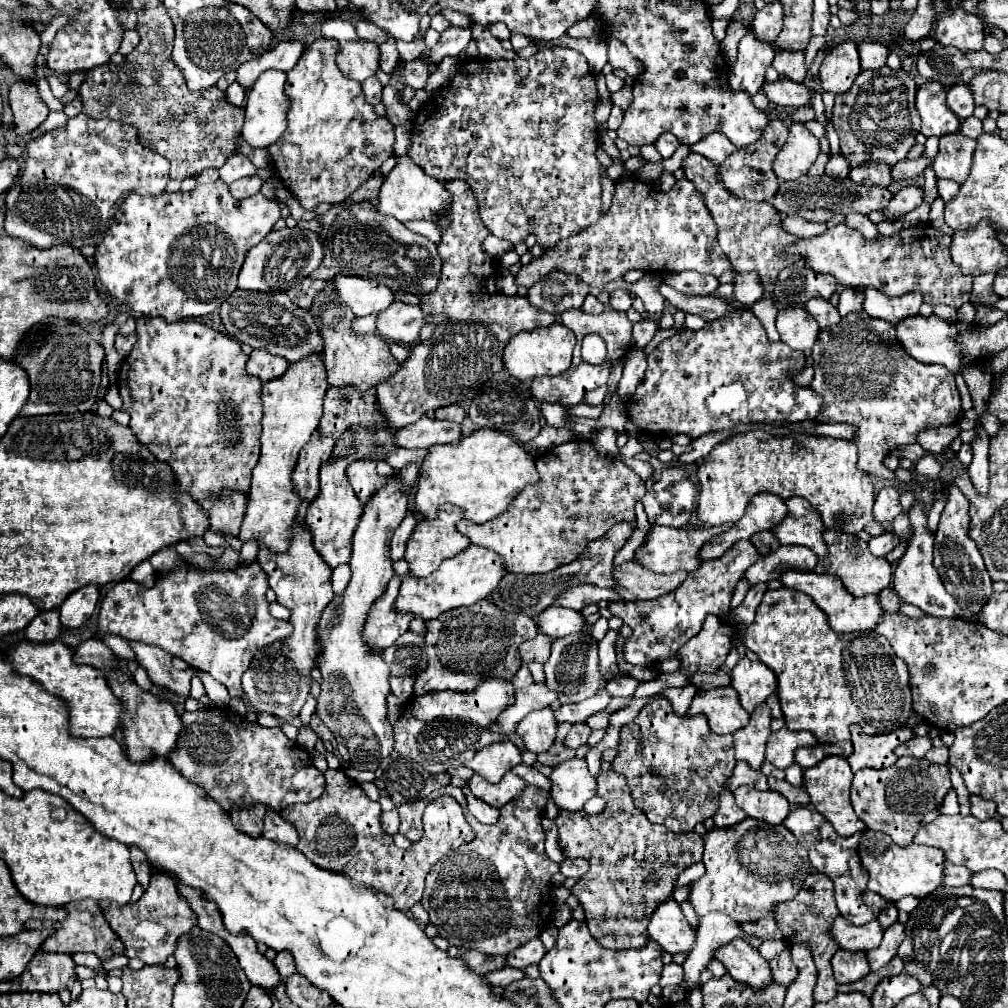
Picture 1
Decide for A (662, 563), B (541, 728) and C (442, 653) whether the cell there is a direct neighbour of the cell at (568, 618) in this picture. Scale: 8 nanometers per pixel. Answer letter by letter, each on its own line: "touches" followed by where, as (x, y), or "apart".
A: apart
B: apart
C: touches (536, 625)

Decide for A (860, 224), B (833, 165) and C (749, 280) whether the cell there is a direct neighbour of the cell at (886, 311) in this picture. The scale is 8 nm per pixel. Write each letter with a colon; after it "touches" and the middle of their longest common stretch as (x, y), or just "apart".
A: apart
B: apart
C: apart

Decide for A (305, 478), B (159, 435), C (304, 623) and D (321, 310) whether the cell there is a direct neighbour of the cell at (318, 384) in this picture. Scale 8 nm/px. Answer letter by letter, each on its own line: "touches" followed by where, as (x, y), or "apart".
A: touches (294, 468)
B: touches (259, 437)
C: touches (288, 546)
D: touches (326, 372)

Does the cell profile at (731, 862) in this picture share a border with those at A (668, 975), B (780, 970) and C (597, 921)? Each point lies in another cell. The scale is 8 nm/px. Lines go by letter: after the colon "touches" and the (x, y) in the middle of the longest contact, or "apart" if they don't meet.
A: apart
B: apart
C: touches (703, 849)

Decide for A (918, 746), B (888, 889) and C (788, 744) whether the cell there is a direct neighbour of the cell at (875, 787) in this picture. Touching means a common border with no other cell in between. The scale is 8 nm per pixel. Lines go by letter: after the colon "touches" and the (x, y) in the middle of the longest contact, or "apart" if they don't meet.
A: touches (911, 756)
B: touches (889, 836)
C: apart

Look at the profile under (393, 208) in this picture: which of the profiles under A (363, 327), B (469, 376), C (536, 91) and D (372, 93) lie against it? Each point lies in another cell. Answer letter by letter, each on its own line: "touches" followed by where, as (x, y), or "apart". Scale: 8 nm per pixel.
A: apart
B: touches (450, 206)
C: touches (424, 170)
D: apart

